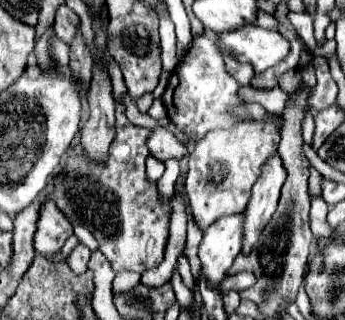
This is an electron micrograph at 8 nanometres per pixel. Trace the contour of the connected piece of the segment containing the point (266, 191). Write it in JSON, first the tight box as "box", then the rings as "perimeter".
{"box":[243,153,285,253],"perimeter":[[[275,153],[273,157],[267,159],[267,163],[263,165],[263,173],[257,179],[257,183],[253,185],[253,195],[249,199],[247,205],[247,213],[245,213],[245,243],[243,243],[243,253],[249,253],[251,247],[257,243],[265,223],[271,219],[273,211],[277,209],[277,201],[279,201],[279,191],[285,183],[285,167],[283,161],[279,157],[279,153]]]}

